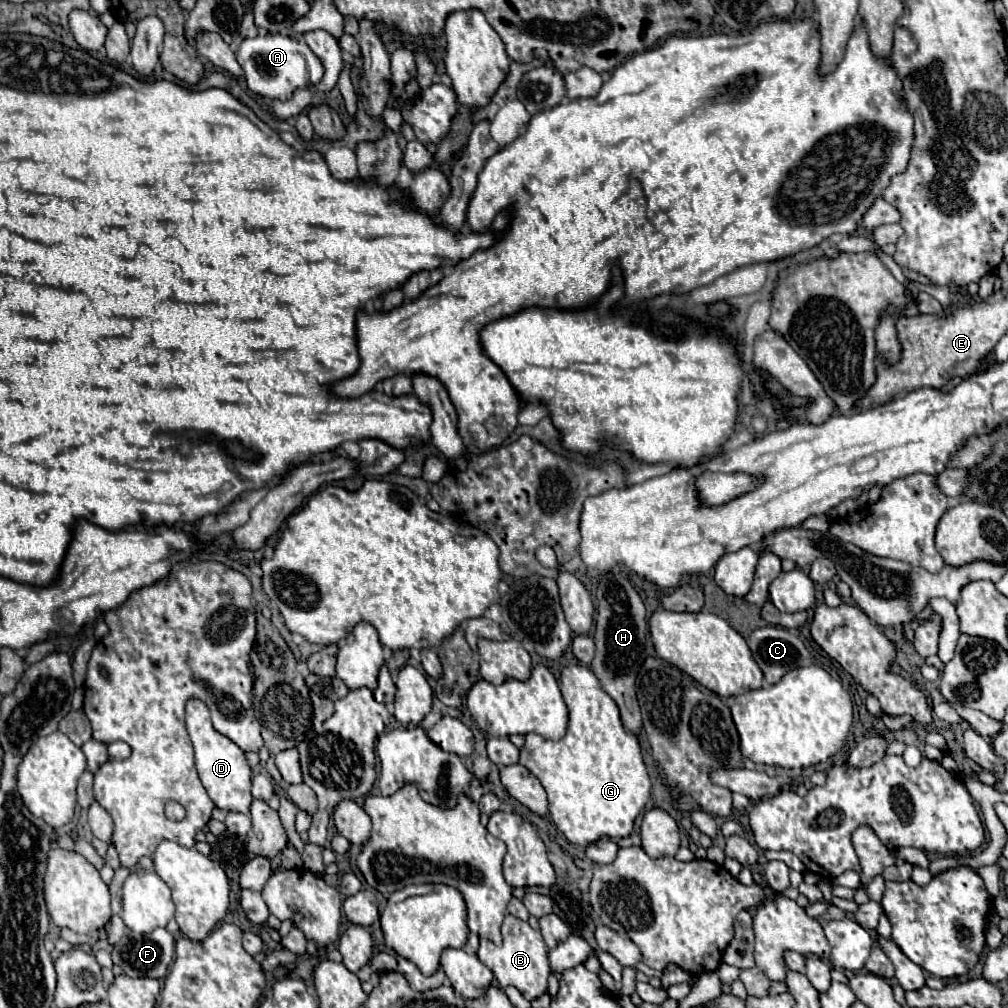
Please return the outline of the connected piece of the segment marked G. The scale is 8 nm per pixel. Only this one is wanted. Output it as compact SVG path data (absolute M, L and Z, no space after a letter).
M569 664L561 670L559 688L569 708L567 734L553 742L527 734L519 764L525 766L549 796L553 824L575 846L589 846L607 836L613 840L631 834L635 818L651 794L651 780L643 762L639 740L625 730L615 700L601 688L591 668Z

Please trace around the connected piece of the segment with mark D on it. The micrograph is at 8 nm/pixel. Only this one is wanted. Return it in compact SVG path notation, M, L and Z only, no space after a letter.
M191 698L185 704L185 722L187 722L187 732L195 748L195 766L199 772L199 778L209 794L209 798L215 802L217 808L227 810L227 812L241 812L249 814L251 806L251 768L245 760L245 752L233 744L229 738L219 734L213 724L211 724L211 714L205 702L199 698Z

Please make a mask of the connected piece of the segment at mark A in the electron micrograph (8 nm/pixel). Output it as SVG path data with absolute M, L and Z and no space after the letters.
M281 34L243 38L237 50L237 62L245 72L247 86L251 92L277 100L287 100L291 98L293 90L313 86L323 78L323 64L311 52L311 48L305 42Z

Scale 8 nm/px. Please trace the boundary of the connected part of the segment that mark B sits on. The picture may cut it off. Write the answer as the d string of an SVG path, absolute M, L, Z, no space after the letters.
M507 914L501 926L503 934L503 944L495 946L491 940L481 938L479 946L479 960L489 966L489 970L495 974L499 980L501 988L505 986L515 986L527 1000L535 1000L547 992L547 978L551 974L549 960L547 960L547 948L543 942L543 936L533 930L527 922L521 922L519 918Z

